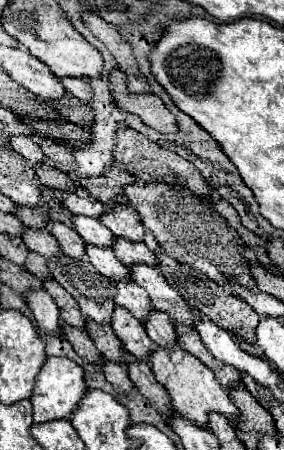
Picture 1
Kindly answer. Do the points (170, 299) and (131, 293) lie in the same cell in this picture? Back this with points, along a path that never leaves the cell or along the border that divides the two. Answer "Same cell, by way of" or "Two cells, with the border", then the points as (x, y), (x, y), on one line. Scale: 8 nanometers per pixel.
Two cells, with the border (130, 279), (132, 279), (132, 282), (134, 284), (138, 284), (138, 286), (144, 288), (144, 290), (148, 293), (149, 299), (152, 301), (153, 309)

